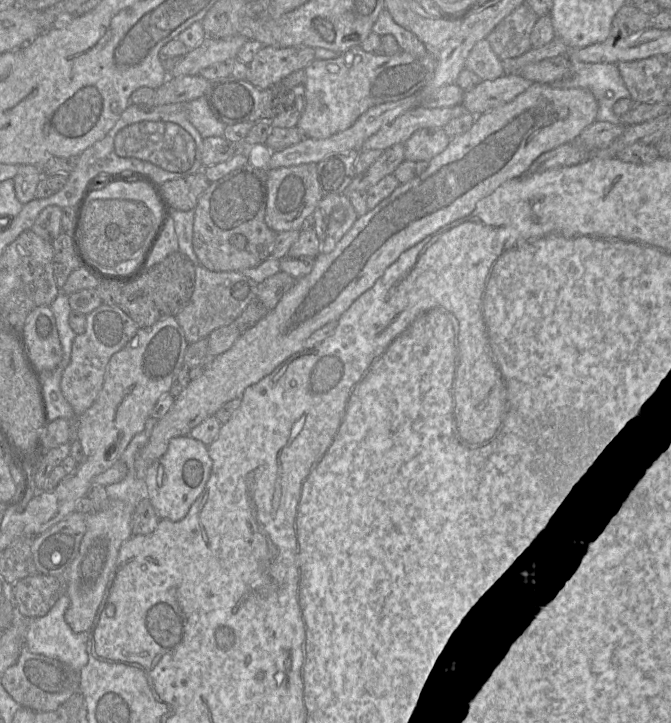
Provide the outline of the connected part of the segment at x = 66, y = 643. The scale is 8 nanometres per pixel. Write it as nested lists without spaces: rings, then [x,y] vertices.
[[[64,593],[45,616],[28,619],[26,647],[31,653],[59,660],[75,671],[80,672],[89,660],[87,653],[89,631],[82,633],[73,632],[64,618],[69,605],[70,599]]]

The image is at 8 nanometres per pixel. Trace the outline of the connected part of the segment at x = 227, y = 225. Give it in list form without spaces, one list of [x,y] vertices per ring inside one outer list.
[[[250,163],[230,172],[221,179],[211,182],[200,196],[194,209],[193,249],[200,265],[214,272],[241,272],[253,268],[271,257],[277,233],[265,222],[267,203],[268,169],[260,169]]]

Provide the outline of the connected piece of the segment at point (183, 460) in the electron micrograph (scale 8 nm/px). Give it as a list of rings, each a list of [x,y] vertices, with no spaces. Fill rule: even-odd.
[[[184,435],[173,437],[168,449],[146,472],[147,499],[150,501],[159,520],[183,519],[189,509],[202,494],[212,469],[212,459],[208,447],[201,441]]]

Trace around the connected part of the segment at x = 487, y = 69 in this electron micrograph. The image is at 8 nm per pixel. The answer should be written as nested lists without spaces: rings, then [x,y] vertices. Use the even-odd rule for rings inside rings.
[[[486,39],[473,46],[464,68],[474,72],[481,80],[494,80],[505,74],[503,61],[494,53]]]

